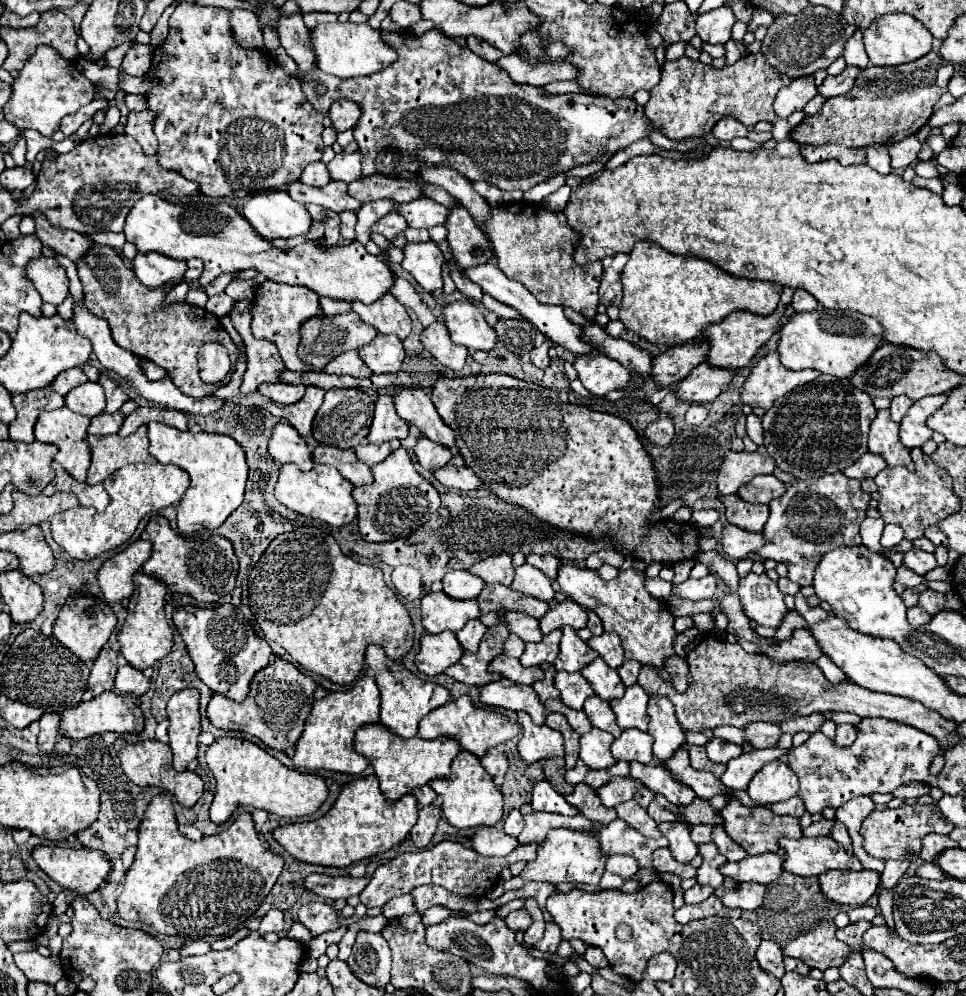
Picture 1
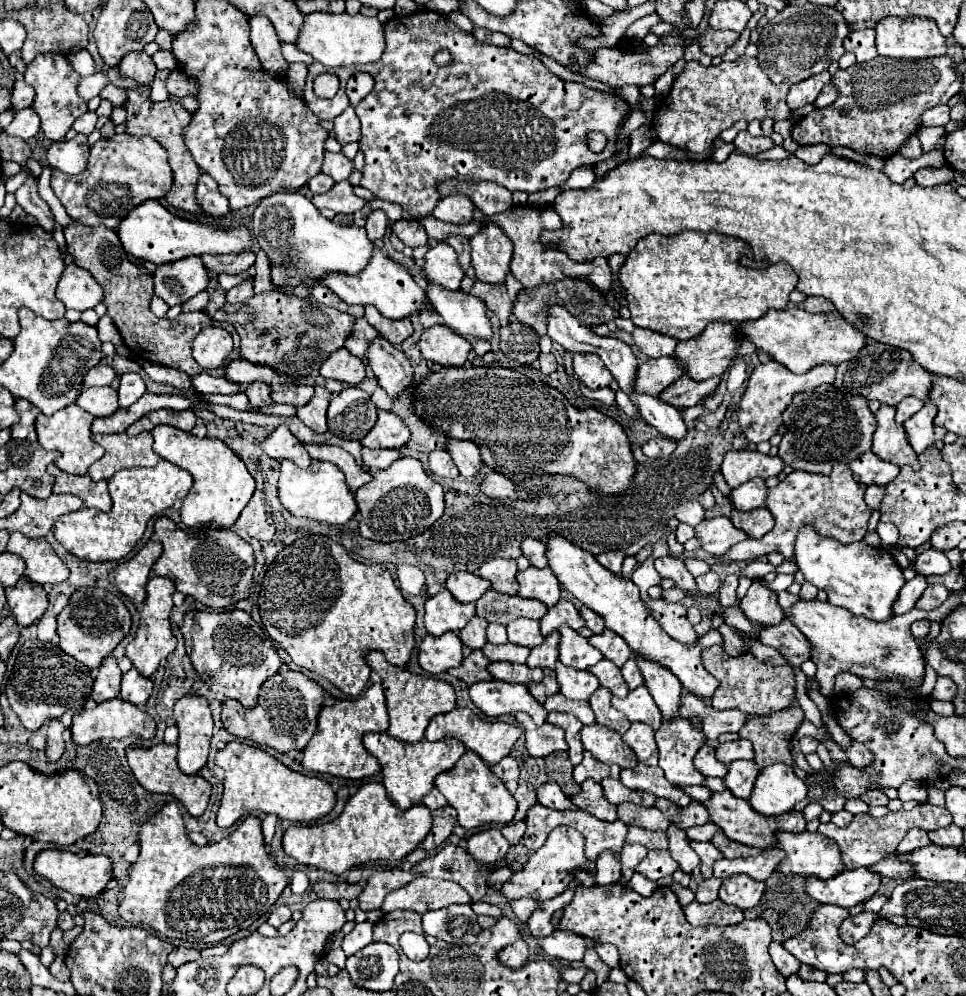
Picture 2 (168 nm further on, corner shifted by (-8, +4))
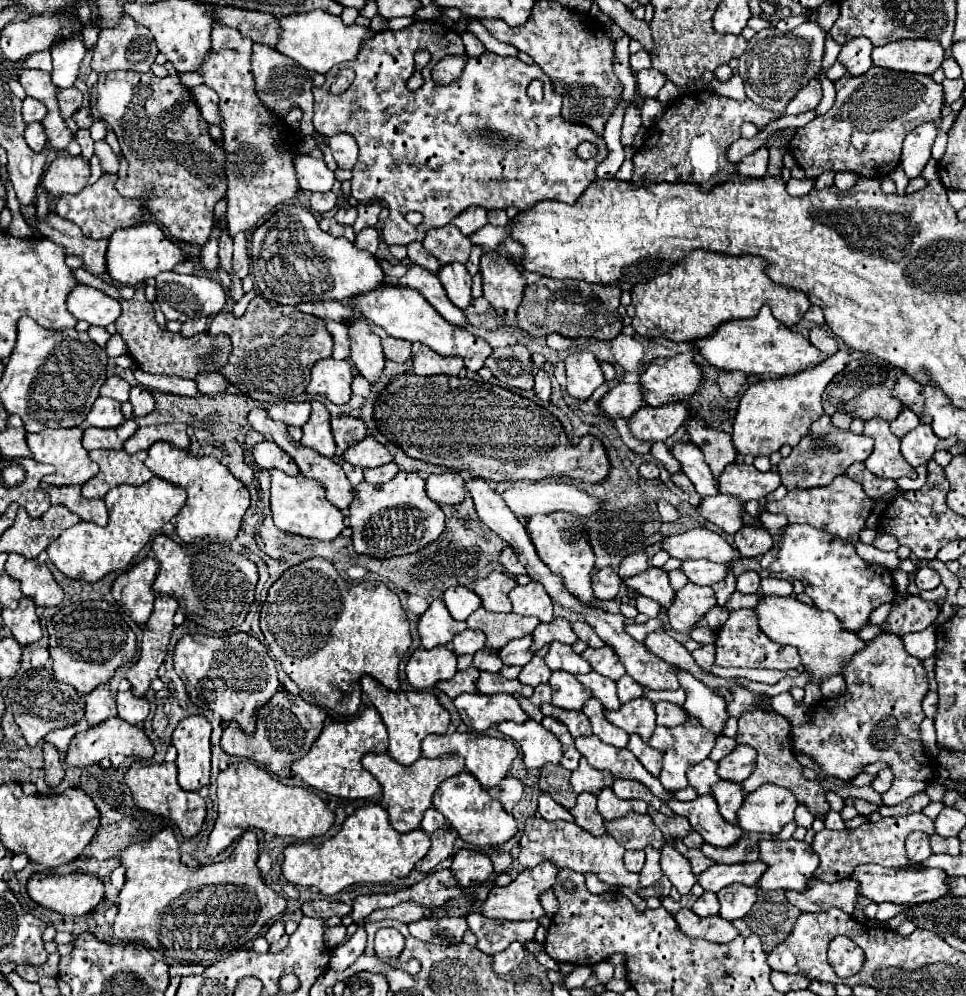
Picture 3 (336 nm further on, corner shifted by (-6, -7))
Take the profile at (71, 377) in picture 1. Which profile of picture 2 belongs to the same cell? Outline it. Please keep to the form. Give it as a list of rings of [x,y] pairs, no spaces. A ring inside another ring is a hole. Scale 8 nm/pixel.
[[[100,362],[98,366],[94,366],[94,368],[86,374],[86,378],[84,378],[84,388],[90,388],[90,386],[110,386],[116,376],[118,376],[118,374],[116,374],[116,370],[114,370],[112,366]]]

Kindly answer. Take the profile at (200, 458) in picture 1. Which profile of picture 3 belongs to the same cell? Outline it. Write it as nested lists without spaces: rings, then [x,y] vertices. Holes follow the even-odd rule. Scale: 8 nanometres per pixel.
[[[156,441],[150,449],[148,449],[148,457],[146,457],[146,467],[152,469],[154,475],[174,483],[174,485],[180,485],[182,489],[186,489],[188,493],[188,501],[186,505],[182,507],[182,513],[176,515],[176,533],[178,537],[184,541],[184,543],[192,543],[196,539],[202,539],[202,537],[210,537],[210,539],[220,539],[220,541],[232,541],[240,529],[240,521],[250,505],[250,493],[248,489],[244,487],[242,481],[238,481],[216,457],[208,455],[208,457],[194,457],[166,441]]]

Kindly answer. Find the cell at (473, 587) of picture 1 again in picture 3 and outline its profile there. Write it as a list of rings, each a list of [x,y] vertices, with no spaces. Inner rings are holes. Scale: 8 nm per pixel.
[[[450,587],[444,591],[442,601],[446,603],[450,615],[458,621],[466,621],[470,613],[474,613],[480,605],[482,599],[476,597],[476,593],[468,587]]]

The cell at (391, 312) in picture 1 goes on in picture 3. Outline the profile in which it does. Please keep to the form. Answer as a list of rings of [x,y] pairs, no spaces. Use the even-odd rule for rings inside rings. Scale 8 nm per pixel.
[[[370,323],[370,329],[382,339],[382,347],[384,347],[384,357],[392,359],[396,363],[404,363],[412,351],[410,351],[410,341],[402,341],[402,339],[394,339],[390,335],[386,335],[384,329],[378,329],[378,325]]]

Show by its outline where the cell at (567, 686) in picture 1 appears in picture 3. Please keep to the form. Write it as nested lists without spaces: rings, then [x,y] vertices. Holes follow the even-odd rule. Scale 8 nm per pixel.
[[[554,671],[550,677],[550,687],[552,687],[552,705],[562,709],[580,711],[582,705],[592,697],[590,689],[582,687],[582,683],[578,683],[576,677],[566,671]]]

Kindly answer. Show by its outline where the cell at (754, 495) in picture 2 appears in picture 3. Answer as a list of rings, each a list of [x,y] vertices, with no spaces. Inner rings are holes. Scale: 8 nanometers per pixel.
[[[722,493],[714,497],[704,497],[698,509],[706,521],[716,523],[718,527],[724,529],[724,533],[734,535],[742,527],[744,503],[738,501],[736,497],[726,497]]]

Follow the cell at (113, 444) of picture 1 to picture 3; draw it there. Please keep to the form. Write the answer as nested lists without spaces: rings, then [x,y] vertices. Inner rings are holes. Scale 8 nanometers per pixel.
[[[90,451],[90,459],[98,463],[100,473],[82,485],[82,495],[104,497],[112,487],[128,483],[128,485],[142,485],[154,477],[154,473],[144,465],[146,451],[128,455],[122,451]]]

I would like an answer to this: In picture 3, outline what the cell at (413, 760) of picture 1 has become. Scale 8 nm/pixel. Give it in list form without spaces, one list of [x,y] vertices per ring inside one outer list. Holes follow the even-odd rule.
[[[366,753],[362,759],[362,765],[366,771],[370,771],[378,783],[382,785],[382,799],[386,803],[386,809],[390,813],[390,823],[398,833],[408,833],[420,827],[422,815],[424,811],[430,807],[432,803],[432,795],[438,789],[438,785],[442,781],[446,781],[448,777],[454,777],[458,773],[464,771],[464,761],[458,755],[450,755],[450,757],[438,757],[438,759],[426,759],[420,757],[418,761],[414,761],[412,765],[400,765],[398,761],[394,761],[390,755],[374,755],[374,753]]]

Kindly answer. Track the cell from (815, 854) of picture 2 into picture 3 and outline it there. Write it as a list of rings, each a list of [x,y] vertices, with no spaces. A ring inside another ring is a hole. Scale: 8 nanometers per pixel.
[[[760,841],[760,859],[768,865],[760,887],[804,891],[818,869],[818,855],[806,841]]]

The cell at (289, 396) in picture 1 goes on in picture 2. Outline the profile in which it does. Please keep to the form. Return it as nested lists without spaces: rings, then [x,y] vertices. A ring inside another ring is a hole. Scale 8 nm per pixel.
[[[284,386],[278,390],[272,390],[272,400],[298,408],[298,406],[308,404],[312,394],[314,394],[312,386]]]

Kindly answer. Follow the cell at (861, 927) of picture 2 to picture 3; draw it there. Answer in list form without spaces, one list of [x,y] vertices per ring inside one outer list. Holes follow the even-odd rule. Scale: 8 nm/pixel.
[[[836,937],[834,941],[830,941],[828,961],[840,977],[850,977],[862,969],[864,953],[848,937]]]

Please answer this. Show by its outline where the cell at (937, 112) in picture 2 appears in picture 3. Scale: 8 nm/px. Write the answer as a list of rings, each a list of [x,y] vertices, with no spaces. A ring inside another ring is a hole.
[[[922,123],[918,129],[910,131],[904,139],[904,149],[902,149],[902,159],[900,167],[904,173],[912,179],[918,177],[920,171],[924,169],[926,161],[930,159],[930,149],[936,139],[936,123]]]

